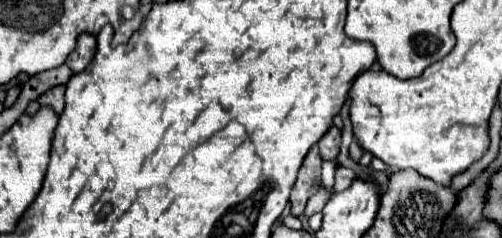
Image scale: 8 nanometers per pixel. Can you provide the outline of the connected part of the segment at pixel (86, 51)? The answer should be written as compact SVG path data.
M82 34L78 38L78 46L74 48L74 52L68 56L66 60L66 66L76 74L76 72L82 72L94 58L96 54L96 38L90 36L90 34Z

